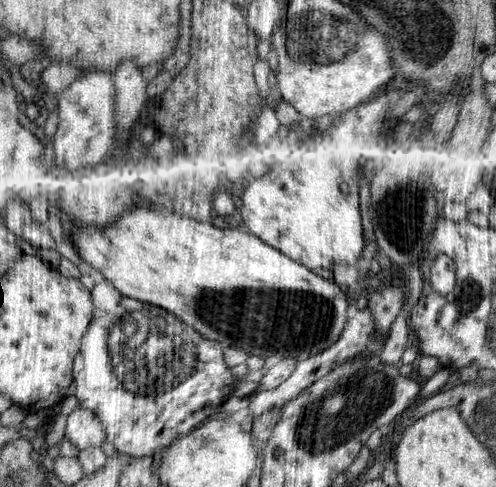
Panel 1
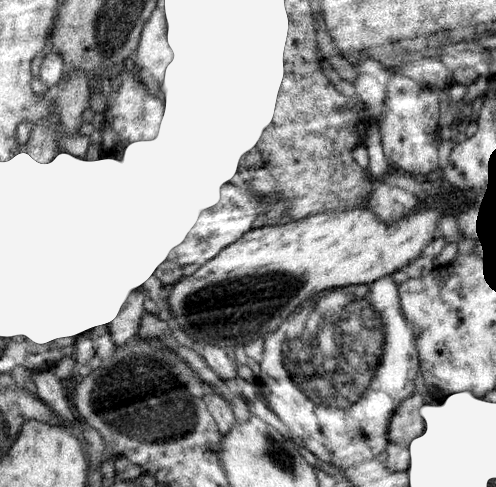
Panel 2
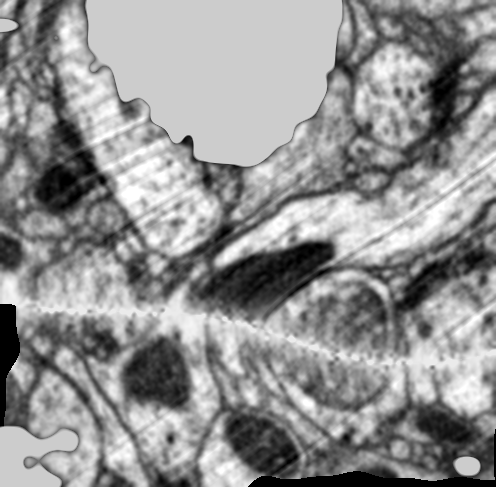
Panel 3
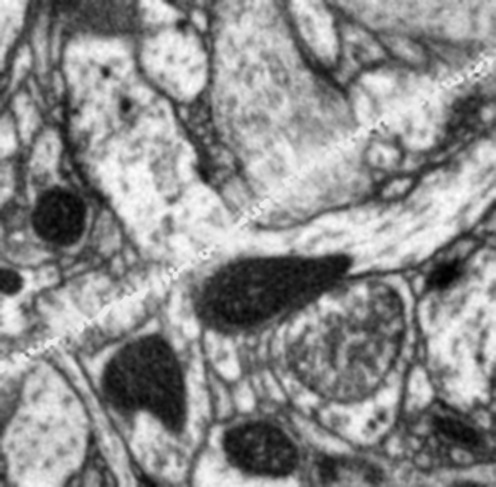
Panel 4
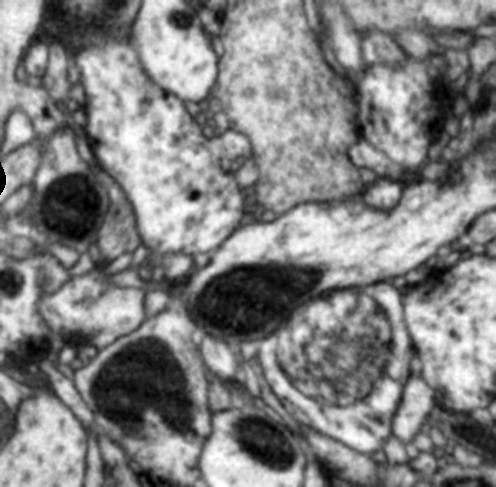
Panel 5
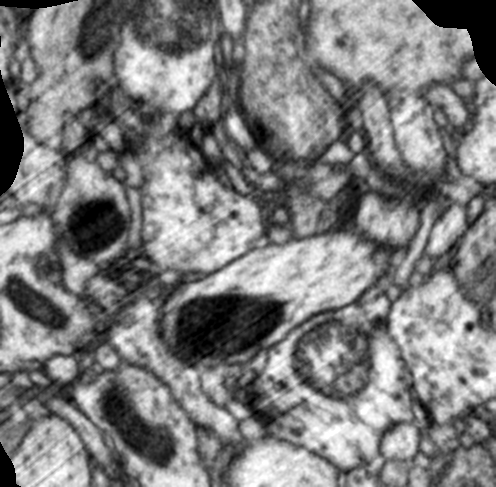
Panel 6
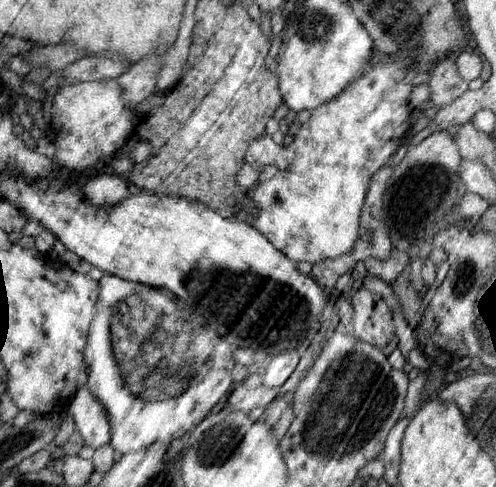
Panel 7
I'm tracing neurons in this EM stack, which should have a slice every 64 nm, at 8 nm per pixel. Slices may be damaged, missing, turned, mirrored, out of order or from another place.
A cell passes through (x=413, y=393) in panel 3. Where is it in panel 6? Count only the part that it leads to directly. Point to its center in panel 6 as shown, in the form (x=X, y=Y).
(x=402, y=444)

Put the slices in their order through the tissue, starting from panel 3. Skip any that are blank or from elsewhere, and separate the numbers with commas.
3, 4, 5, 7, 2, 1, 6

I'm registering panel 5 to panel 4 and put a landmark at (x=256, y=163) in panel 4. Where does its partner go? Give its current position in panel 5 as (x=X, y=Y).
(x=264, y=143)

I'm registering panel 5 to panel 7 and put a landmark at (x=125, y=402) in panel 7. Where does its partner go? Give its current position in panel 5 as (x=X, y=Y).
(x=370, y=404)

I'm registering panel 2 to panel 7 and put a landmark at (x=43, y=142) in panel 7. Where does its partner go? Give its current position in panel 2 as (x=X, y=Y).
(x=445, y=139)

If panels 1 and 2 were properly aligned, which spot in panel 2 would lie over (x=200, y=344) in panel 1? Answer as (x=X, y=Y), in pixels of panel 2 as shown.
(x=283, y=335)

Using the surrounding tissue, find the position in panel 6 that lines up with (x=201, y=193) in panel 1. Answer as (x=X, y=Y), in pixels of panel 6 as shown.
(x=299, y=211)

